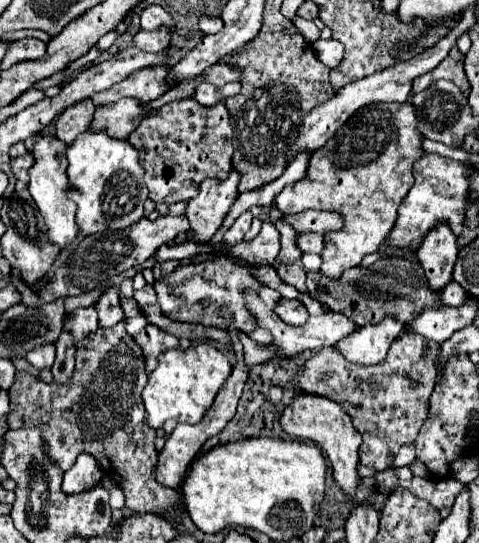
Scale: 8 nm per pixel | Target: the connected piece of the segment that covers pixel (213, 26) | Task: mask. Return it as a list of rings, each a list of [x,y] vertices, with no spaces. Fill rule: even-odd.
[[[201,17],[199,19],[199,27],[201,27],[201,31],[205,35],[219,33],[223,29],[223,21],[221,21],[221,17]]]

